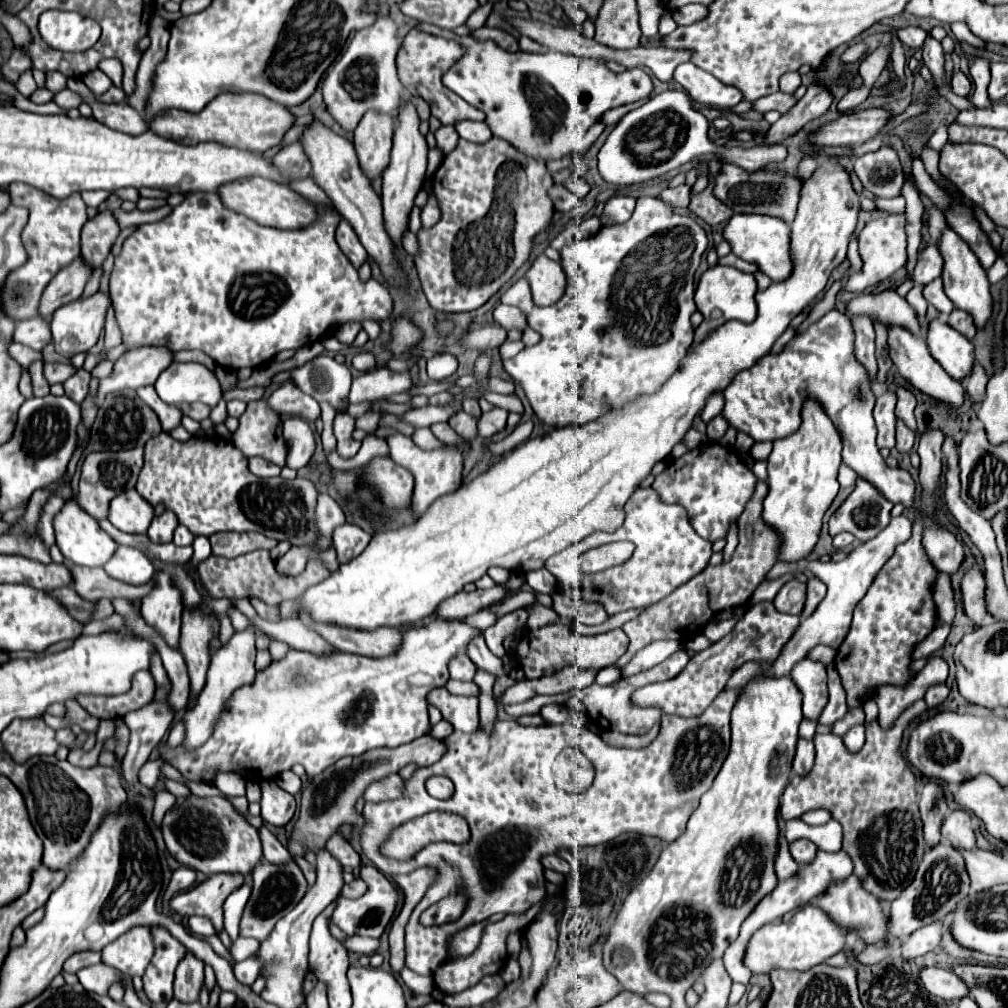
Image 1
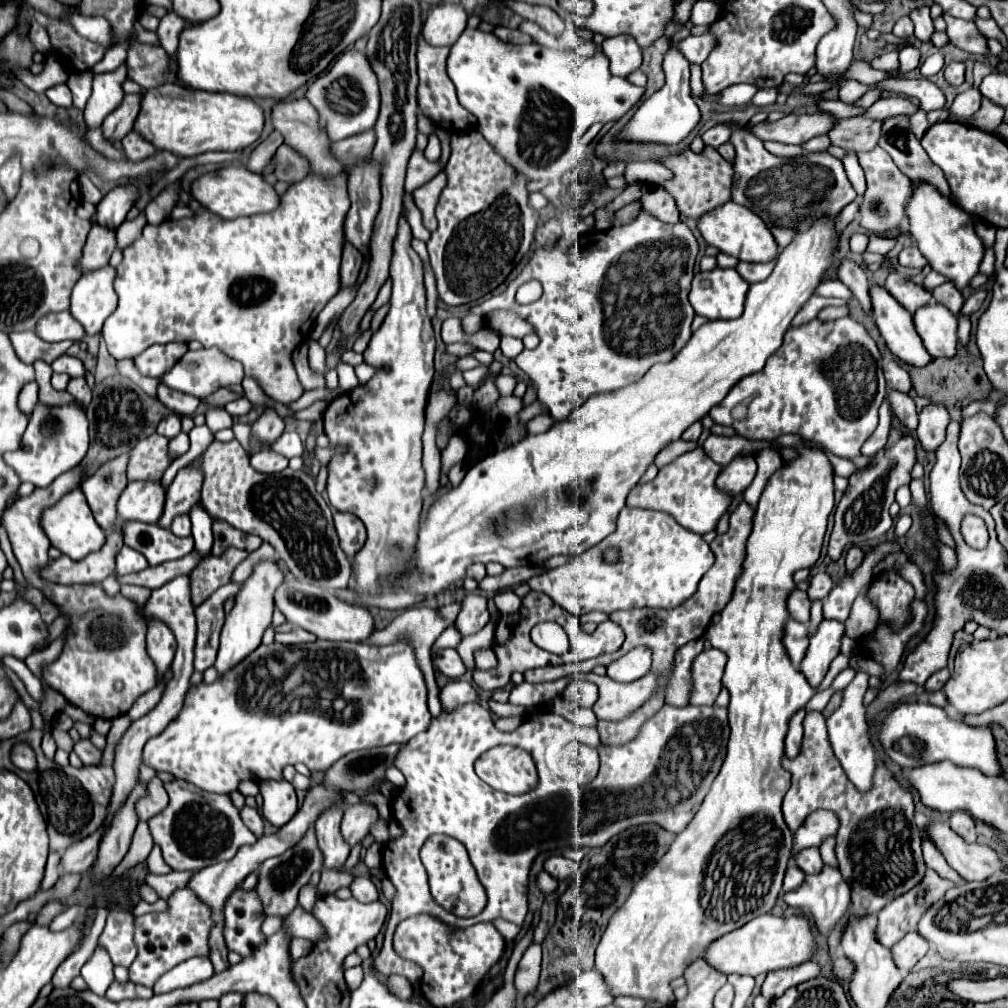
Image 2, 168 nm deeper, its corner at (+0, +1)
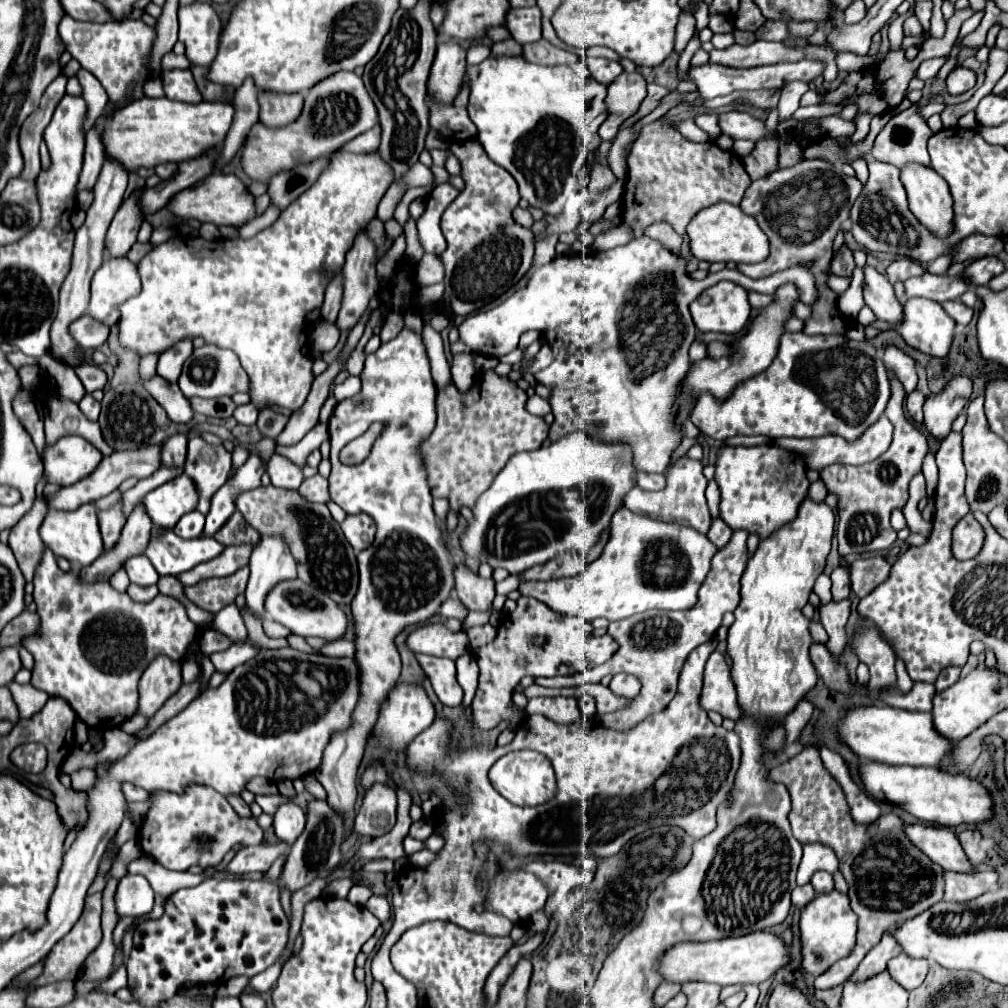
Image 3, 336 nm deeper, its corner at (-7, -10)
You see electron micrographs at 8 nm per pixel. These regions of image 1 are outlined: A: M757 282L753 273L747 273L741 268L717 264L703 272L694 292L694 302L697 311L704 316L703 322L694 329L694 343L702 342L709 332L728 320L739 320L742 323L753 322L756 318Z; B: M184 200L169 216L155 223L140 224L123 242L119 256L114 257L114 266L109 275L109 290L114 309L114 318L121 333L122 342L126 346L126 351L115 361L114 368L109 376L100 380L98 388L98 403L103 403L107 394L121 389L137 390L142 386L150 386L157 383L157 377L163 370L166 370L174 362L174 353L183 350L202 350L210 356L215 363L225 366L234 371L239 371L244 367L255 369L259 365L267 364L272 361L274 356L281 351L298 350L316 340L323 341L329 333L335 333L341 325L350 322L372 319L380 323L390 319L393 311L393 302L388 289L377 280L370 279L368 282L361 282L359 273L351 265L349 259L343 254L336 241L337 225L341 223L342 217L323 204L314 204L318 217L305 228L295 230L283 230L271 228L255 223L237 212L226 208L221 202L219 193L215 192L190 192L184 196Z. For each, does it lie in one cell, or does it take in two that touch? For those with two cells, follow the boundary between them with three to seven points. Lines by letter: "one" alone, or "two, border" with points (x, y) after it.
A: one
B: two, border (126, 351), (139, 346), (164, 345), (173, 353)

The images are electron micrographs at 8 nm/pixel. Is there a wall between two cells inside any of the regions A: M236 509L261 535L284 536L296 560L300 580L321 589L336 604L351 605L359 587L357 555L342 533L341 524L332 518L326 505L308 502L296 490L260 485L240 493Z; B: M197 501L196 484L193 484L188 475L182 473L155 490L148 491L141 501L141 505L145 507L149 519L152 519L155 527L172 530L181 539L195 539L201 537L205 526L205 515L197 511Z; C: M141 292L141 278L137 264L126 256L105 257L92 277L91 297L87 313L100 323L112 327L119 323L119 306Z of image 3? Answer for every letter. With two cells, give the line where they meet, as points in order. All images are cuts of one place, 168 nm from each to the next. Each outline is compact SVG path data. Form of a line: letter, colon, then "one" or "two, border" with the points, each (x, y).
A: one
B: two, border (196, 510), (188, 511), (173, 526), (172, 530)
C: one

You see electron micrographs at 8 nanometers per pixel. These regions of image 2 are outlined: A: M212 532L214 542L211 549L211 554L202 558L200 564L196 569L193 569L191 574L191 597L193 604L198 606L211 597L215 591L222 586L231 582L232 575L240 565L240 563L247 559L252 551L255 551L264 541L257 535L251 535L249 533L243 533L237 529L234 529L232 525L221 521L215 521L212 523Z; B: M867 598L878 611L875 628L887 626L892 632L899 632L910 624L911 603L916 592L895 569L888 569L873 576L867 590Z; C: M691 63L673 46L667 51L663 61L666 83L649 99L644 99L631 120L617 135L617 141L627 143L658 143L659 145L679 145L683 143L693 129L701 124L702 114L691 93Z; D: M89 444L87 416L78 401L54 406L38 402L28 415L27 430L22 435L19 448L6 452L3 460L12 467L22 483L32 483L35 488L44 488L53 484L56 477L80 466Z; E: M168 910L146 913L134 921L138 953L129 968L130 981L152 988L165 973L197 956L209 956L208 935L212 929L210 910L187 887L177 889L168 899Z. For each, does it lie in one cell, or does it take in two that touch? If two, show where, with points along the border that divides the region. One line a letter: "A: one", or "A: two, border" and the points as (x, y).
A: two, border (249, 553), (241, 548), (231, 546), (219, 556), (211, 554)
B: one
C: one
D: one
E: one

